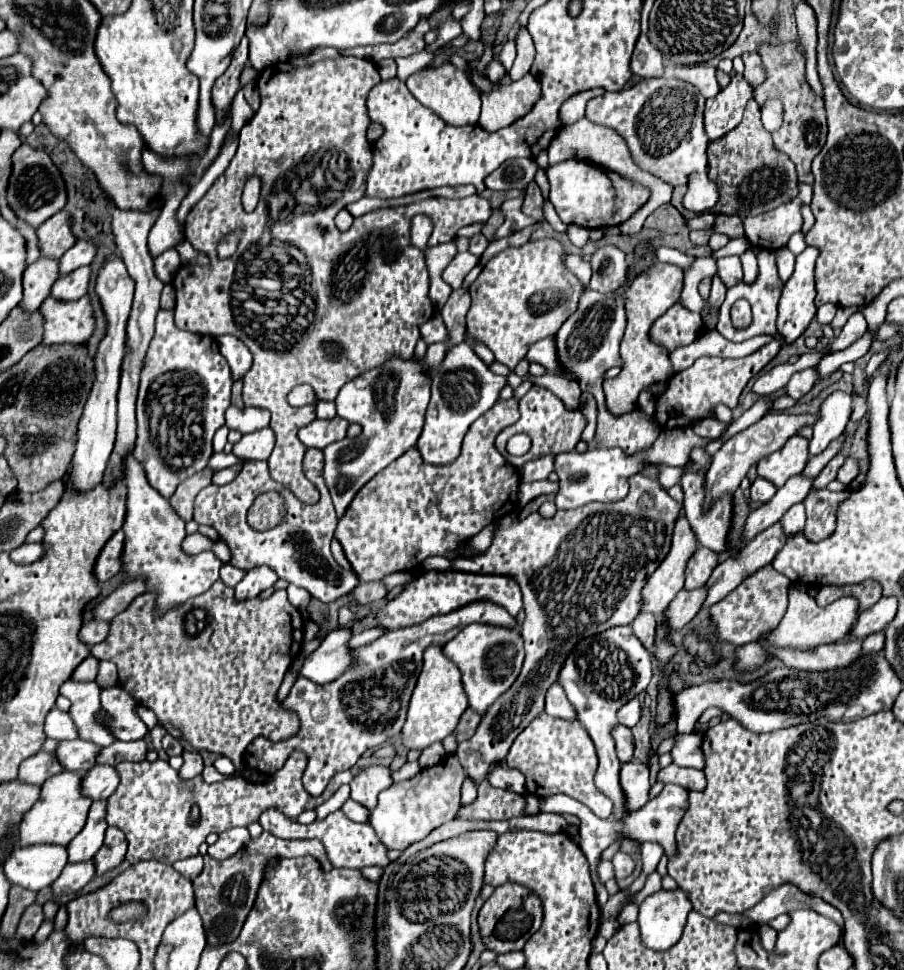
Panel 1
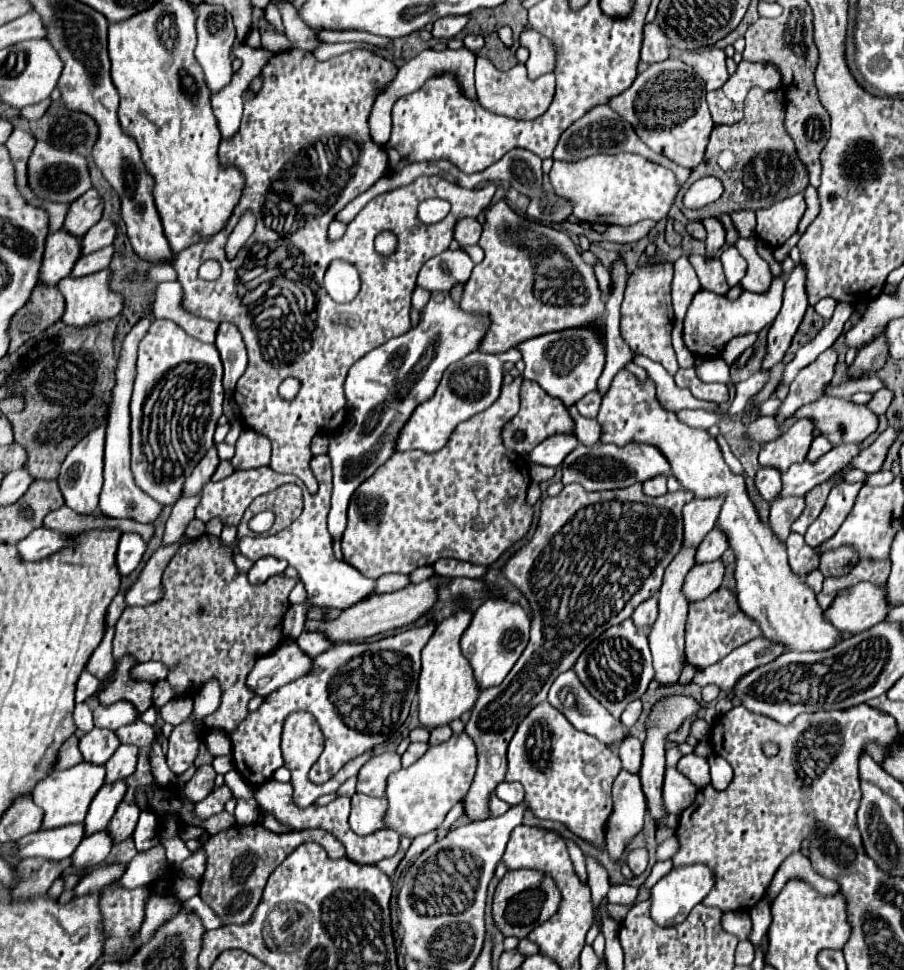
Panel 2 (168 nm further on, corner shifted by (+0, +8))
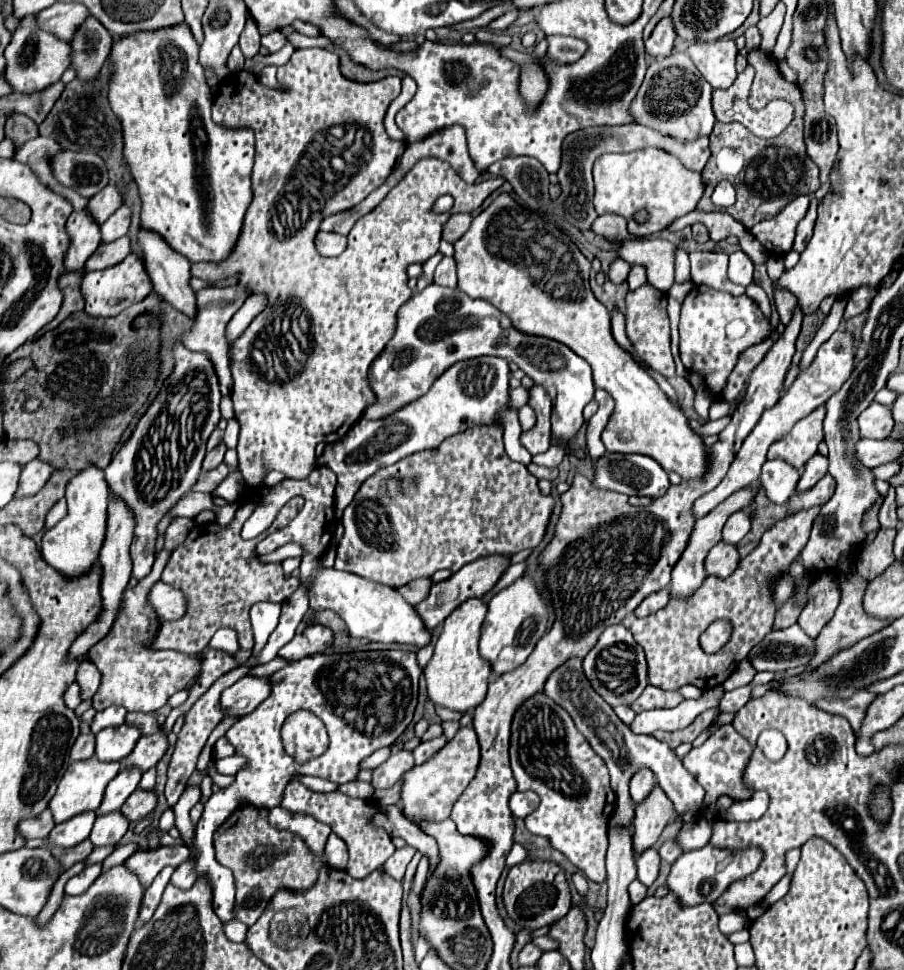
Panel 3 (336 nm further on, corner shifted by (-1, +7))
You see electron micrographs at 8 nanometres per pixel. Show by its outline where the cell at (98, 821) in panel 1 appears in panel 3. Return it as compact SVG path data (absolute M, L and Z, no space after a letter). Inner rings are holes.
M123 769L105 789L103 801L99 805L99 809L95 811L95 815L107 815L113 813L117 809L121 809L121 805L125 803L125 799L137 789L137 783L141 779L141 771L139 769Z

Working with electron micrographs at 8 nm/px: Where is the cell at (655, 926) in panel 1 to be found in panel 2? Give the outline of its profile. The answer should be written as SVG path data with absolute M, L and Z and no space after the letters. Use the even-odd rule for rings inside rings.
M690 864L690 866L680 866L680 868L672 868L670 874L666 874L664 878L660 878L656 882L656 886L652 888L652 920L660 926L674 926L684 922L684 918L690 914L690 910L702 902L702 898L706 898L706 894L712 890L714 886L714 872L708 866L702 864Z

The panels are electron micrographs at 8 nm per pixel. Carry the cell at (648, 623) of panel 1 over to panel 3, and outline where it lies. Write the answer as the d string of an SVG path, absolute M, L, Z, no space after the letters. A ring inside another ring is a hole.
M663 589L663 591L659 591L659 593L651 593L651 595L645 597L643 603L635 609L635 615L637 615L637 617L647 617L647 615L663 609L663 607L667 605L667 601L669 601L669 589Z

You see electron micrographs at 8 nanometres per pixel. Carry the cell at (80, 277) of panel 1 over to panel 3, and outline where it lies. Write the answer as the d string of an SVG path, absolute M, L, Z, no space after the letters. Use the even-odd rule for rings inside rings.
M121 237L113 243L101 243L97 247L97 251L87 259L85 269L87 271L95 271L95 269L107 269L111 265L121 263L127 255L131 253L131 245L129 245L129 237Z

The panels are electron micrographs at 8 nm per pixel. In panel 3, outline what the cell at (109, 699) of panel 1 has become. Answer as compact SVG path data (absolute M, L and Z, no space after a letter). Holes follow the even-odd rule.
M107 707L103 711L99 711L91 723L91 731L93 733L99 733L101 729L105 727L115 727L115 725L123 725L125 723L125 715L127 715L127 709L123 707Z

